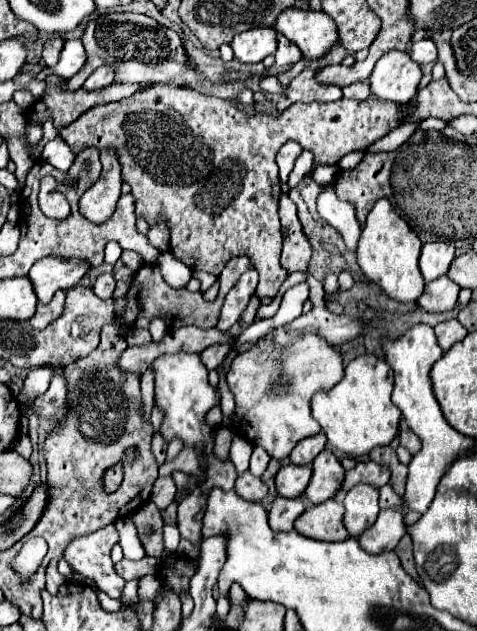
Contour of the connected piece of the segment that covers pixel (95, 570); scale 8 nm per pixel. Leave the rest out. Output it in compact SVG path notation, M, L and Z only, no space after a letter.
M111 523L107 527L101 527L95 533L81 535L69 541L63 553L63 559L69 563L69 567L75 573L93 579L97 587L103 593L107 593L111 599L119 599L121 589L125 585L123 577L115 573L111 557L109 557L111 547L117 541L119 541L119 533L115 525Z

